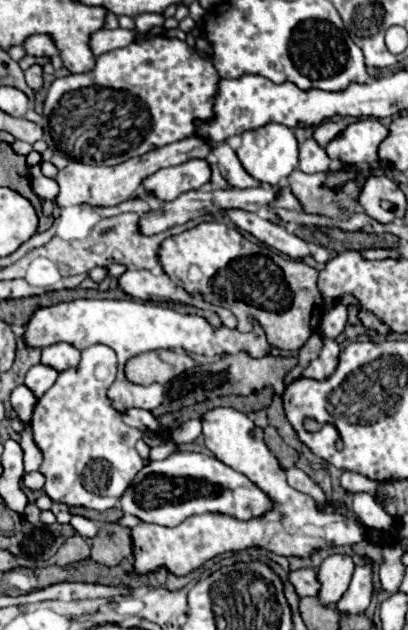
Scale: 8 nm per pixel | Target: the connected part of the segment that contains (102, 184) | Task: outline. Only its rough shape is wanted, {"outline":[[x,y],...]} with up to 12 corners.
{"outline":[[200,136],[118,166],[68,162],[58,170],[58,208],[116,206],[160,168],[208,158]]}

